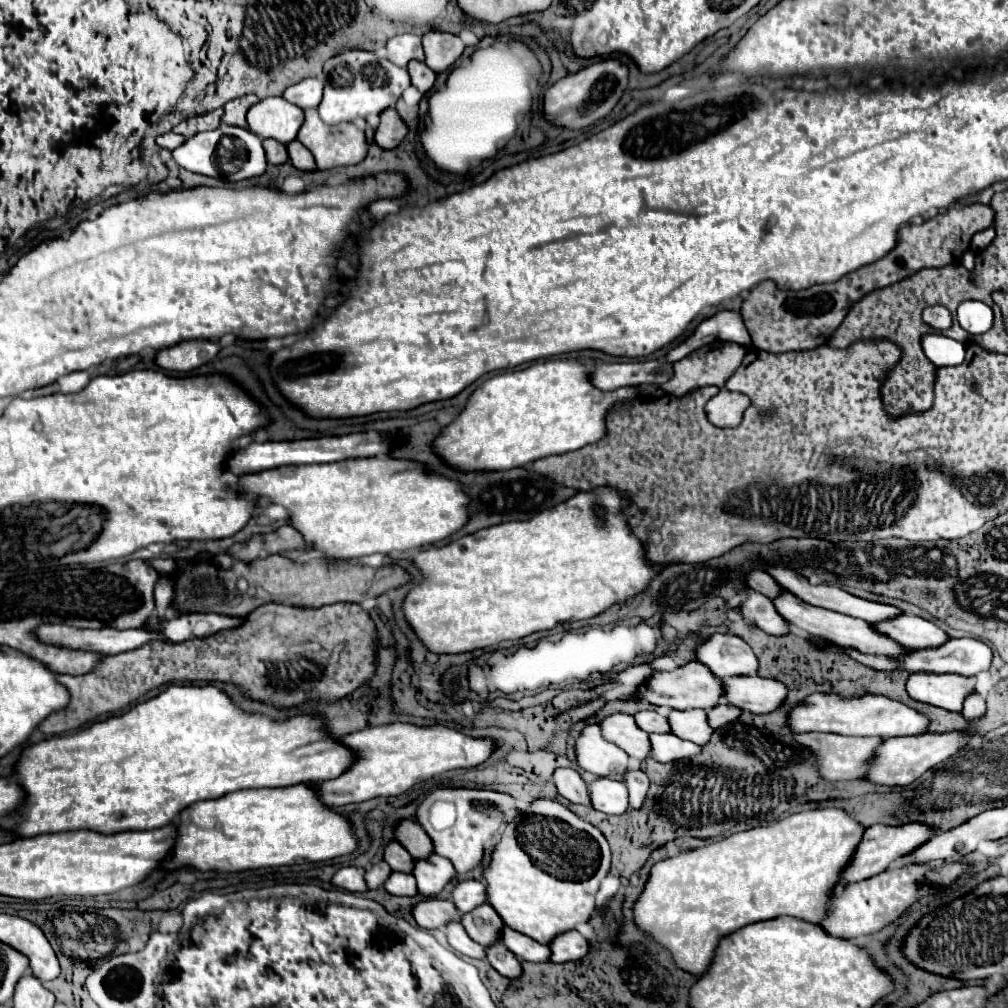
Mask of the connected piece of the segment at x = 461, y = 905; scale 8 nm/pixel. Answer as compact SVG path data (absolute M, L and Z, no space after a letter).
M465 880L461 884L457 884L451 892L451 898L455 902L455 906L467 914L471 912L473 908L485 904L485 884L483 882L477 882L477 880Z

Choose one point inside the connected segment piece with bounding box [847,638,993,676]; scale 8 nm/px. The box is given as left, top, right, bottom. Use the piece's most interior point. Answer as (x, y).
(967, 656)

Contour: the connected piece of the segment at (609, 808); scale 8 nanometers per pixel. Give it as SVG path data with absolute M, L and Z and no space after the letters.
M599 778L589 784L591 804L605 814L625 814L629 810L629 790L623 782L613 778Z

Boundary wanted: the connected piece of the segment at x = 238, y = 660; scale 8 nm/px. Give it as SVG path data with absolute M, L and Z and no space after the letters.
M339 602L325 608L293 608L281 604L263 604L253 610L243 626L221 630L209 638L195 638L187 642L149 642L137 650L129 650L115 656L105 656L105 660L89 674L83 676L59 676L59 680L71 692L71 704L61 710L53 712L45 722L41 722L39 730L47 736L67 734L79 730L87 722L99 718L101 714L109 714L115 710L127 708L147 690L161 686L163 682L233 682L241 684L247 694L255 700L271 702L275 706L295 706L307 700L333 700L347 696L367 684L377 672L377 642L379 632L373 624L369 612L361 608L361 604Z

